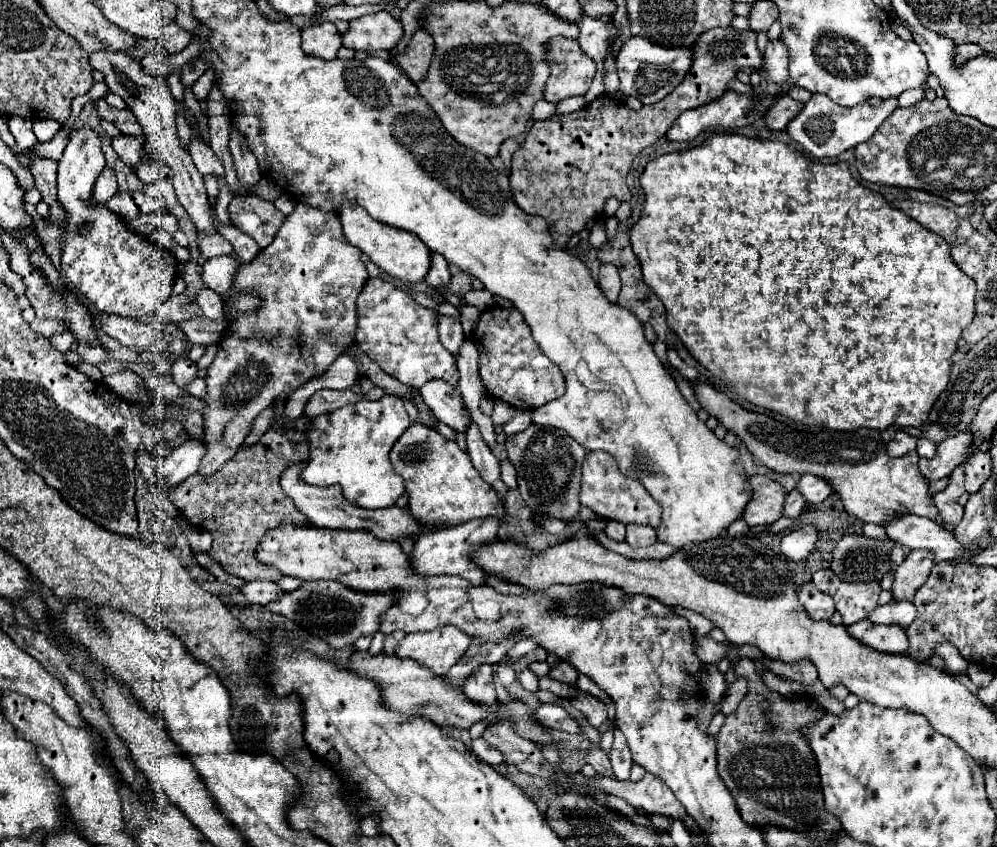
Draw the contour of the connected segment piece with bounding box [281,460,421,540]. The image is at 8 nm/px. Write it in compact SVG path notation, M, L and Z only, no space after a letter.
M301 460L297 464L285 466L281 474L281 488L289 494L289 498L295 502L297 510L305 514L315 526L323 528L341 528L341 530L369 530L381 540L399 540L405 534L417 534L421 530L421 524L409 514L409 510L391 506L385 510L365 510L351 502L345 502L339 486L311 486L301 478L303 466L307 466L307 460Z

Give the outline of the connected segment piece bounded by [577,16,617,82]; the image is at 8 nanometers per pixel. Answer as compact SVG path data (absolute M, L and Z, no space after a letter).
M583 16L577 22L577 26L579 26L577 42L583 48L583 52L597 62L599 82L603 82L603 58L607 54L609 42L617 36L617 30L605 22L601 22L597 18L589 18L589 16Z

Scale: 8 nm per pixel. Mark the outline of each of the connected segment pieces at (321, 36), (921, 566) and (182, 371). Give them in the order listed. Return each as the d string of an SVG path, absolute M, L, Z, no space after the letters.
M331 22L309 26L303 30L301 48L309 56L333 60L337 56L337 50L341 48L341 34L335 28L335 24L331 24Z
M911 550L907 560L895 570L893 582L893 598L897 600L913 600L915 590L925 584L927 574L931 572L933 556L931 550Z
M179 358L175 364L173 364L173 382L181 388L181 390L187 390L187 386L191 384L191 380L197 378L197 366L191 362L191 360L183 360Z

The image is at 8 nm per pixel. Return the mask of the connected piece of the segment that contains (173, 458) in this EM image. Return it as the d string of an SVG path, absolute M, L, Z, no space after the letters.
M187 438L179 448L175 448L157 470L165 492L169 492L171 486L183 482L187 476L195 474L199 470L203 454L207 454L207 444L197 438Z

